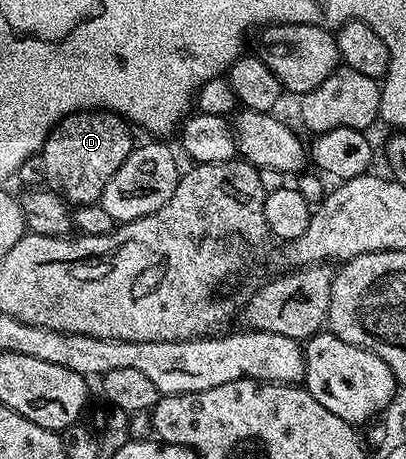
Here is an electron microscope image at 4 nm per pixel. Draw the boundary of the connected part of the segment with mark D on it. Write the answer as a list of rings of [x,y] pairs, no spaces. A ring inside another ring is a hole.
[[[91,110],[65,116],[46,139],[40,153],[43,169],[46,172],[45,183],[71,206],[99,203],[104,194],[104,188],[108,186],[108,182],[112,182],[112,176],[116,174],[116,170],[124,166],[124,158],[128,158],[128,154],[132,154],[136,146],[133,134],[135,135],[131,125],[117,112]]]

